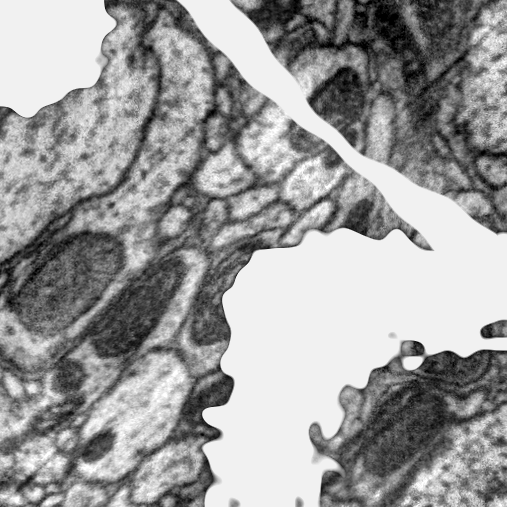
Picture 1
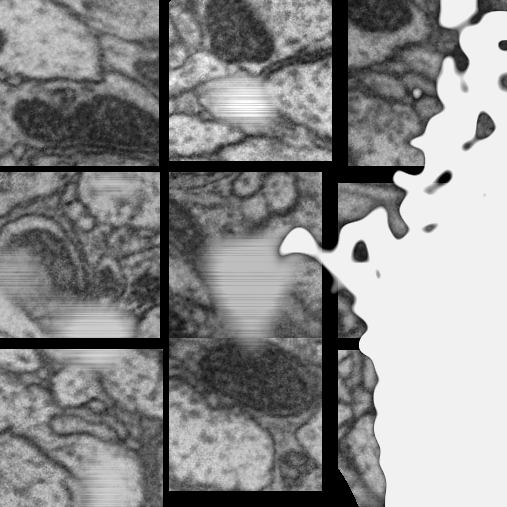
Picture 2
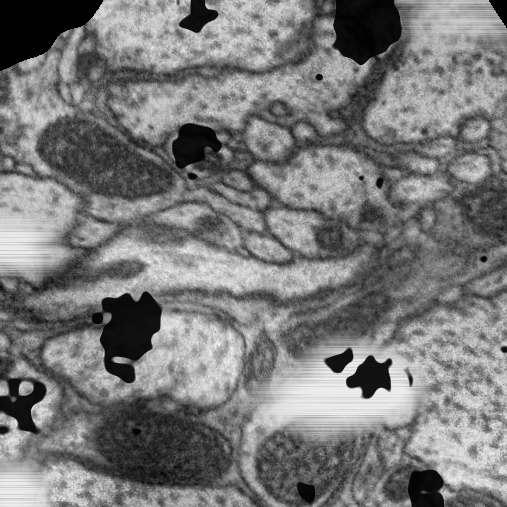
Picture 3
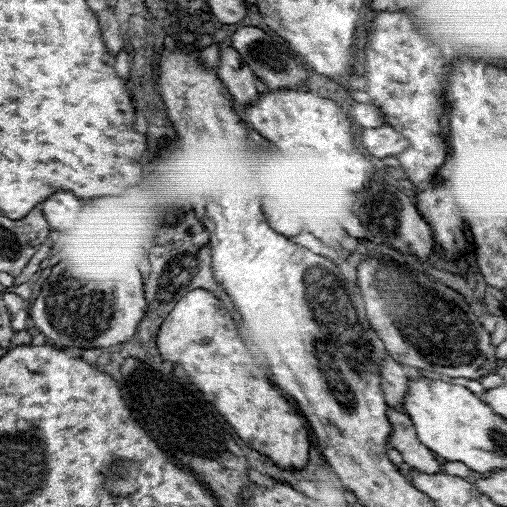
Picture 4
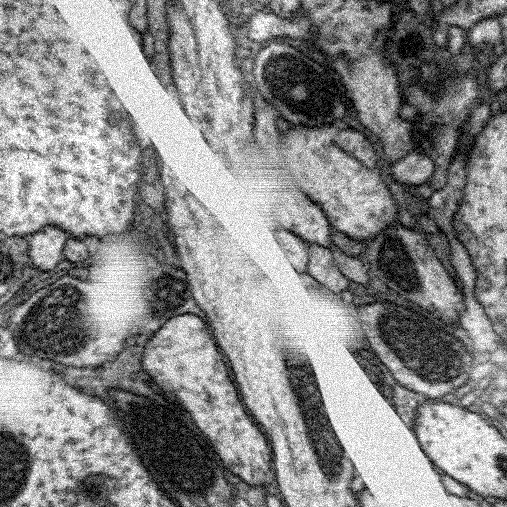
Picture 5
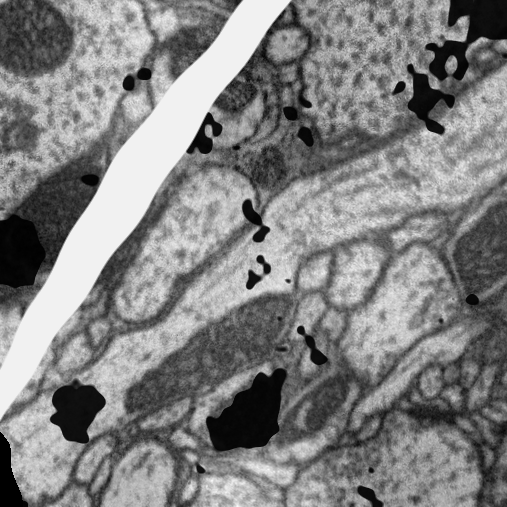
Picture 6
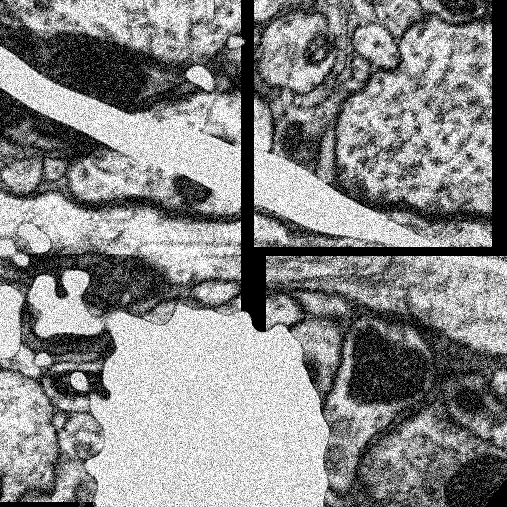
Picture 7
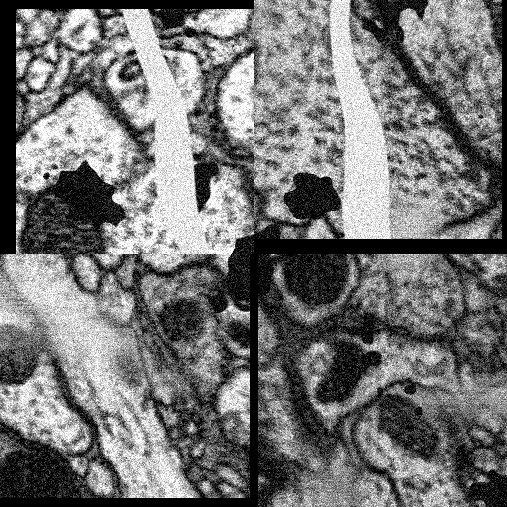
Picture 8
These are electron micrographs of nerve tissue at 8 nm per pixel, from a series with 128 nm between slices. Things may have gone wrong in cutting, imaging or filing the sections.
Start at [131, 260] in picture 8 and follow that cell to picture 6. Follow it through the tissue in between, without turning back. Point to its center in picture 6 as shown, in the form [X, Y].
[333, 322]

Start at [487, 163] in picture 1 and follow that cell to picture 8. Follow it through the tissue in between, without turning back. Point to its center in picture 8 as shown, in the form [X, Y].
[80, 30]

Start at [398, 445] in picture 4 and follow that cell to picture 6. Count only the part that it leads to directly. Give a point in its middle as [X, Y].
[104, 446]

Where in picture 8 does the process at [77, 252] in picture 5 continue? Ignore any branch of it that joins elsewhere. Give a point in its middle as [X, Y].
[116, 26]

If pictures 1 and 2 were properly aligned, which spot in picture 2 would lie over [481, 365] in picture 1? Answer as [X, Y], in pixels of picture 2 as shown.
[53, 241]

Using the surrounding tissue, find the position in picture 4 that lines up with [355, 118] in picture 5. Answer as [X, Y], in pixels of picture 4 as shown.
[337, 96]

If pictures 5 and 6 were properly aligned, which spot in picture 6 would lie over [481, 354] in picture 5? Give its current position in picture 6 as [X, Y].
[267, 473]

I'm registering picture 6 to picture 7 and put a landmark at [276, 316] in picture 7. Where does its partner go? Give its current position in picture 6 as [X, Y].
[351, 278]

